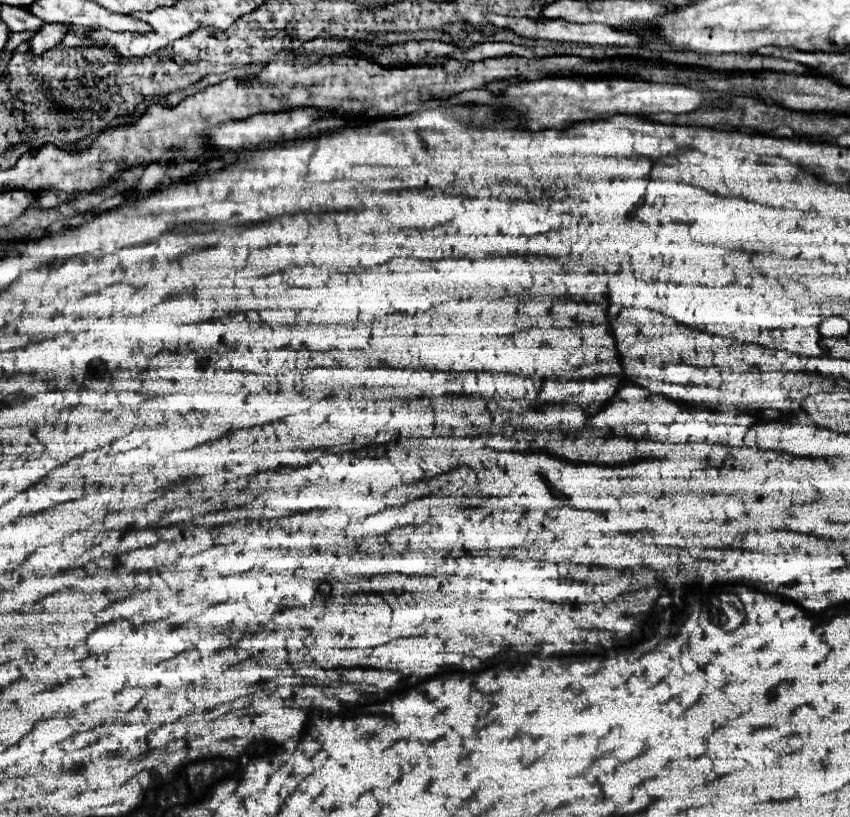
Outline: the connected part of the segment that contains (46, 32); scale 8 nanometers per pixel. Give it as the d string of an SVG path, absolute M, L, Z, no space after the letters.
M46 24L42 30L38 30L32 40L30 40L30 46L32 46L32 52L34 54L44 54L52 48L56 48L62 38L66 36L68 32L68 26L60 26L60 24Z

